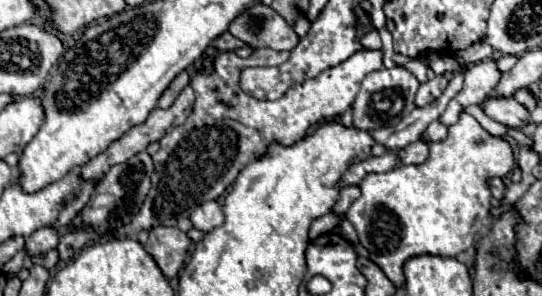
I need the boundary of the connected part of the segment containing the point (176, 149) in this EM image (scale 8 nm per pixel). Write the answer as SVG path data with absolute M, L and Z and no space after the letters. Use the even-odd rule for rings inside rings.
M255 49L247 59L237 57L233 51L219 53L213 61L211 73L199 69L191 77L191 87L197 97L191 115L183 125L175 127L159 141L161 149L153 155L155 187L149 191L131 223L109 231L111 237L121 239L143 229L149 231L159 225L177 225L177 221L183 215L189 217L197 205L221 197L249 163L267 155L271 145L295 145L305 137L307 129L321 123L321 119L343 115L359 93L361 81L383 67L383 51L361 49L337 67L325 69L315 79L289 87L279 101L259 101L243 93L239 87L239 75L243 69L281 65L287 57L287 51L273 49Z

